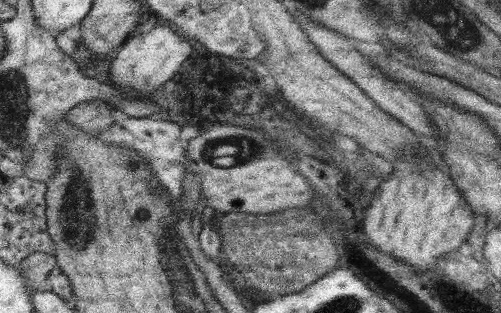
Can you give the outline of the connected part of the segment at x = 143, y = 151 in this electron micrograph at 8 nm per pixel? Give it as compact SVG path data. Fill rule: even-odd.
M120 115L112 125L105 127L97 137L102 141L113 143L113 145L125 145L134 151L142 159L145 159L155 169L157 177L166 187L168 193L175 199L182 197L182 185L187 175L187 149L182 145L182 127L178 123L170 122L168 119L160 119L164 116L150 118L125 117Z

